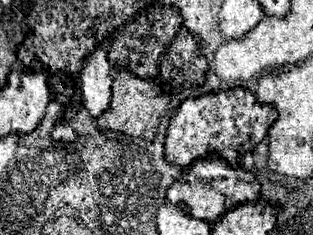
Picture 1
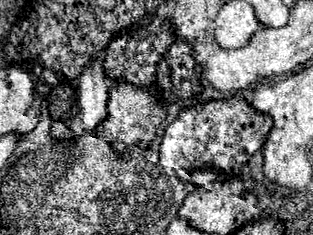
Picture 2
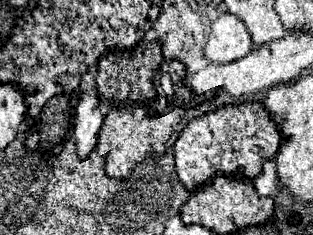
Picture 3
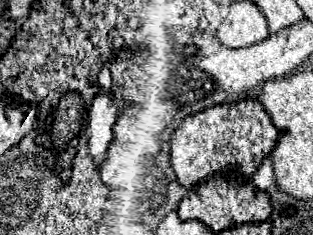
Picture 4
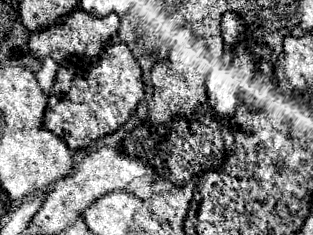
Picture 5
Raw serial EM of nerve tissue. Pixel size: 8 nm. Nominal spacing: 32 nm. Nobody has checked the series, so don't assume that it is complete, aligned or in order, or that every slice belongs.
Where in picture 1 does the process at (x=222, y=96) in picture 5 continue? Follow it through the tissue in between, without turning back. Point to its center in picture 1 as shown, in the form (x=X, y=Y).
(x=97, y=82)

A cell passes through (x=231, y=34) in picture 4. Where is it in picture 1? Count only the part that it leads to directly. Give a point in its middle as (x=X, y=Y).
(x=240, y=13)

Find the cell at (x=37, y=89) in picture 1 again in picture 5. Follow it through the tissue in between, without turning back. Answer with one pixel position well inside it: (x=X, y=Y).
(x=299, y=66)

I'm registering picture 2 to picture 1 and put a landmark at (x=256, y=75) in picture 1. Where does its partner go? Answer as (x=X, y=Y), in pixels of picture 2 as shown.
(x=253, y=81)

